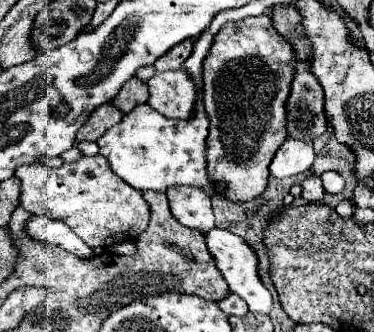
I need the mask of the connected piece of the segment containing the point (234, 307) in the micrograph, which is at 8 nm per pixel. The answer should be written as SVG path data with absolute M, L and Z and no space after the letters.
M228 294L226 298L222 298L222 300L218 302L218 306L220 306L228 316L242 316L242 314L248 312L246 302L242 302L236 294Z

